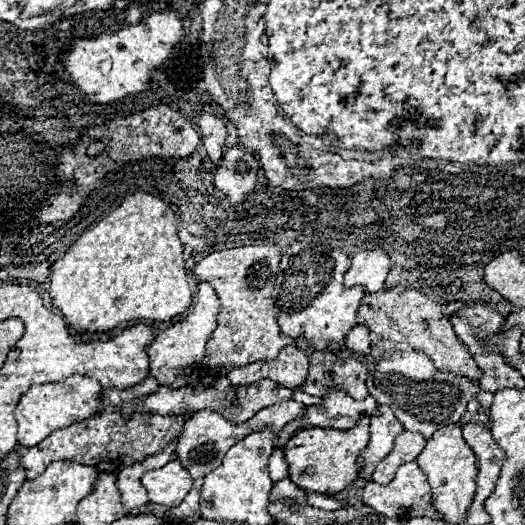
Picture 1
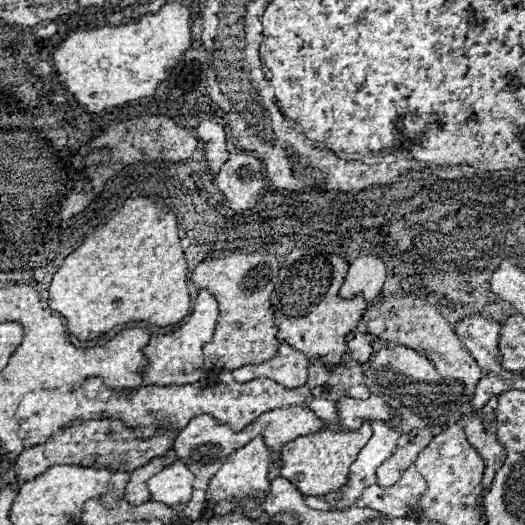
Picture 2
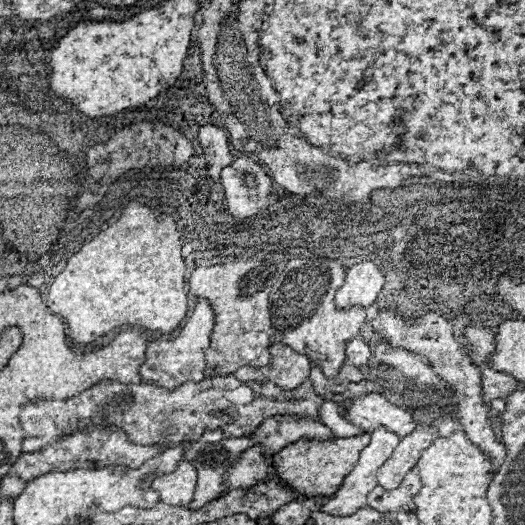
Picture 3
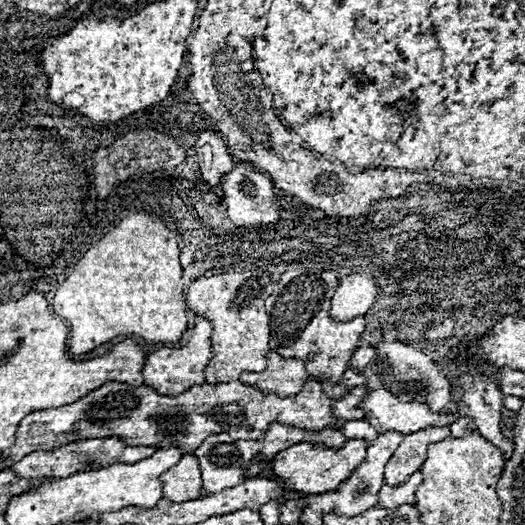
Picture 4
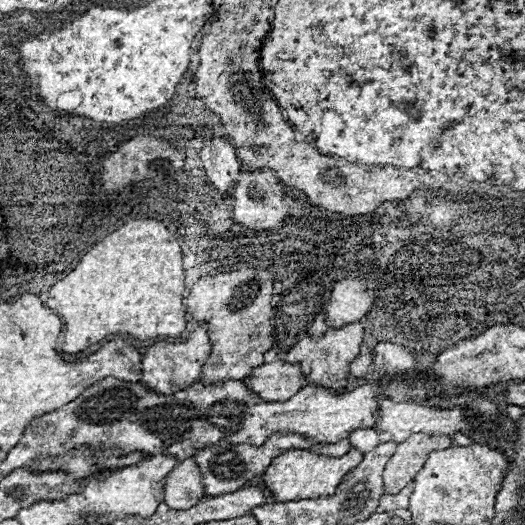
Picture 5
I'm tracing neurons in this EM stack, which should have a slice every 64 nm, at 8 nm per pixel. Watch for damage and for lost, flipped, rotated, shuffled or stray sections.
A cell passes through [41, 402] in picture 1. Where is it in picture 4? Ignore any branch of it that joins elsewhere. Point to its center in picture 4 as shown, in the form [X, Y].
[144, 417]

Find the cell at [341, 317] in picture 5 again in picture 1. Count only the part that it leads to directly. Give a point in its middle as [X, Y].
[369, 268]

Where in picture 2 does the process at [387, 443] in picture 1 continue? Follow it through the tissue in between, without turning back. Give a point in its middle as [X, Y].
[363, 472]

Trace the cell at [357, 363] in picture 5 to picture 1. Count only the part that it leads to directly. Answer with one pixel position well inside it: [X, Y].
[358, 340]

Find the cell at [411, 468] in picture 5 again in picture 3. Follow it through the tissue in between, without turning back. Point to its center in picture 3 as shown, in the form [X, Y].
[407, 455]

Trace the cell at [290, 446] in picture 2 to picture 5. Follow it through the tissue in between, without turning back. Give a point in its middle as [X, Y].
[298, 474]

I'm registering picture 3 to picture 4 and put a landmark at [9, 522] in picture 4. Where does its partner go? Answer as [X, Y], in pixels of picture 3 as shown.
[16, 522]

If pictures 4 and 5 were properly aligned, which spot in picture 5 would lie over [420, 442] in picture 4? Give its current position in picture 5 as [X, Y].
[415, 446]

